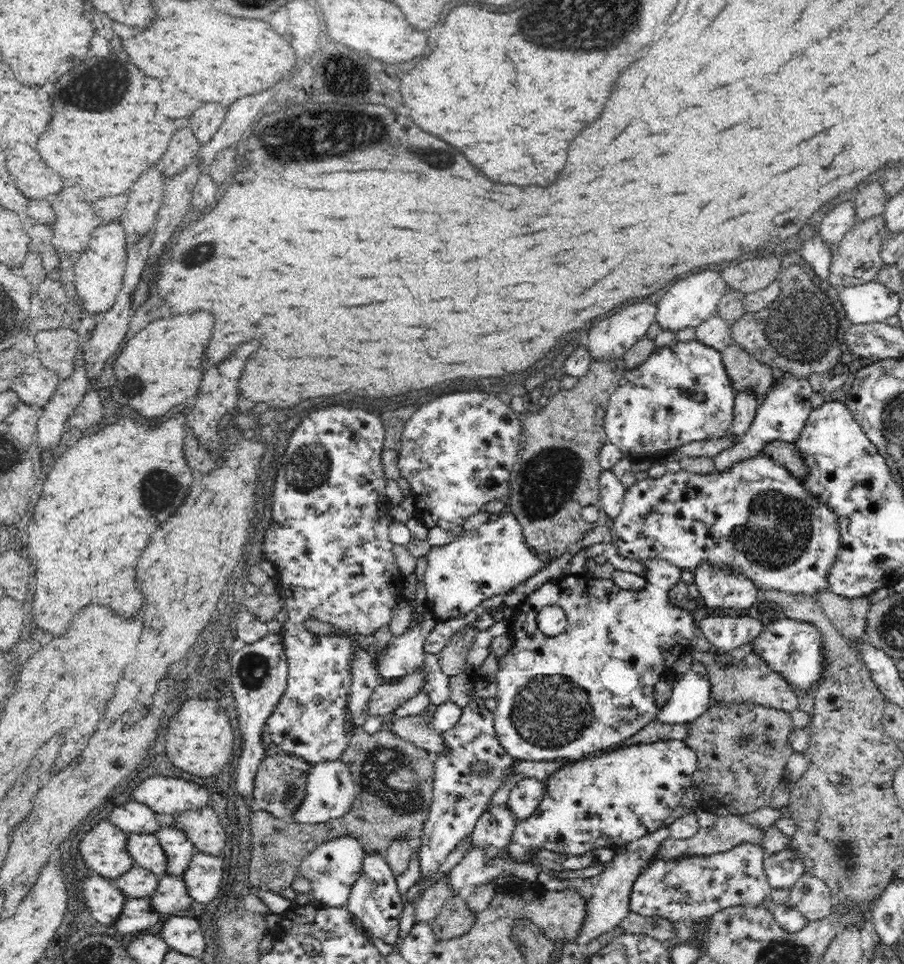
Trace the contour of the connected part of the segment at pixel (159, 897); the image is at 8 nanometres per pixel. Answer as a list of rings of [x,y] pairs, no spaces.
[[[161,876],[154,892],[151,892],[148,898],[151,912],[160,915],[172,915],[172,912],[186,910],[192,904],[191,899],[186,896],[186,889],[179,876]]]

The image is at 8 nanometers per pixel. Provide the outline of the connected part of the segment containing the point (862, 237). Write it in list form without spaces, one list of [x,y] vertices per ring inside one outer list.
[[[884,214],[871,216],[863,221],[859,220],[852,226],[844,235],[844,238],[830,248],[832,250],[832,260],[827,280],[828,284],[841,289],[876,279],[878,269],[885,263],[881,248],[888,231]]]

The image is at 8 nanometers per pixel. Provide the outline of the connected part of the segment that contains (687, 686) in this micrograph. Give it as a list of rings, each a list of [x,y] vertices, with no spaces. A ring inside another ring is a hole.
[[[692,670],[680,673],[671,687],[668,702],[657,718],[670,724],[686,724],[702,716],[714,702],[712,683],[708,674]]]

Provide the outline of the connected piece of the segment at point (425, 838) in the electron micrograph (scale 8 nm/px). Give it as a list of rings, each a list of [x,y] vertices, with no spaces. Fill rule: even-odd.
[[[477,694],[464,708],[462,716],[458,724],[453,729],[442,731],[440,738],[442,739],[442,747],[435,751],[432,756],[433,780],[432,780],[432,802],[426,820],[421,830],[421,845],[419,850],[419,859],[421,864],[422,876],[433,876],[439,869],[440,865],[445,862],[447,856],[457,847],[460,842],[472,834],[474,826],[478,819],[488,810],[492,804],[492,796],[502,788],[502,784],[506,782],[506,778],[515,774],[516,766],[519,762],[518,758],[514,758],[505,746],[502,746],[500,739],[495,731],[495,716],[493,712],[486,709],[484,705],[485,698]],[[472,760],[485,760],[489,762],[493,773],[480,779],[468,773],[468,762]]]

